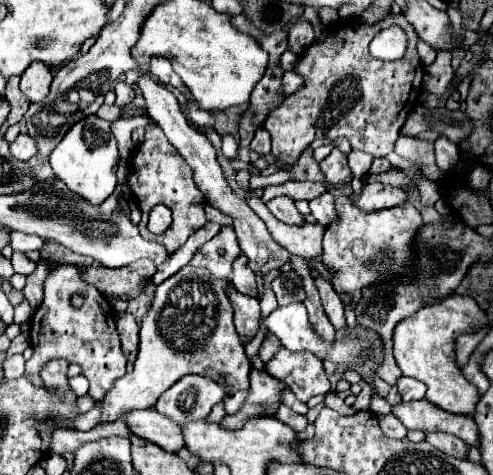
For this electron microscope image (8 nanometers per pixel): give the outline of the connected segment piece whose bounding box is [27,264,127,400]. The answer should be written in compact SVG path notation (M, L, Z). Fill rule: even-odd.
M63 264L53 268L45 280L45 298L37 308L35 316L29 320L29 338L33 346L33 356L27 360L27 376L33 384L41 386L39 370L51 358L65 358L67 362L77 362L83 368L83 376L89 380L89 394L95 400L111 390L111 384L125 374L127 358L123 356L119 336L115 330L115 312L105 296L83 280L83 268L73 264ZM83 294L85 304L81 308L71 306L71 296Z

